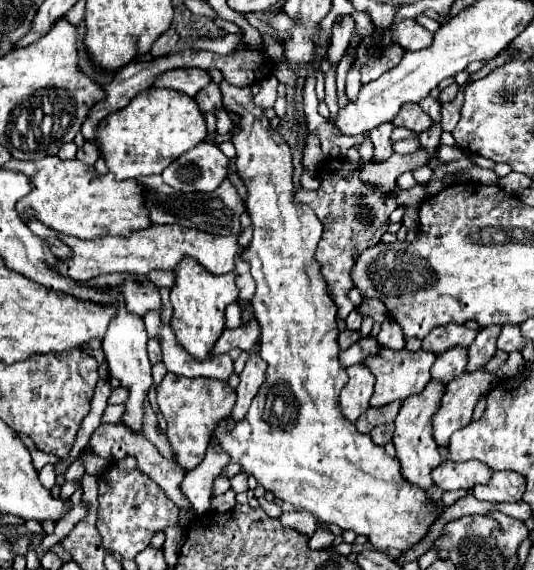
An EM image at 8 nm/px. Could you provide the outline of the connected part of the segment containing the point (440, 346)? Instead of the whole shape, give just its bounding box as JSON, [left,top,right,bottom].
[423,325,477,355]

